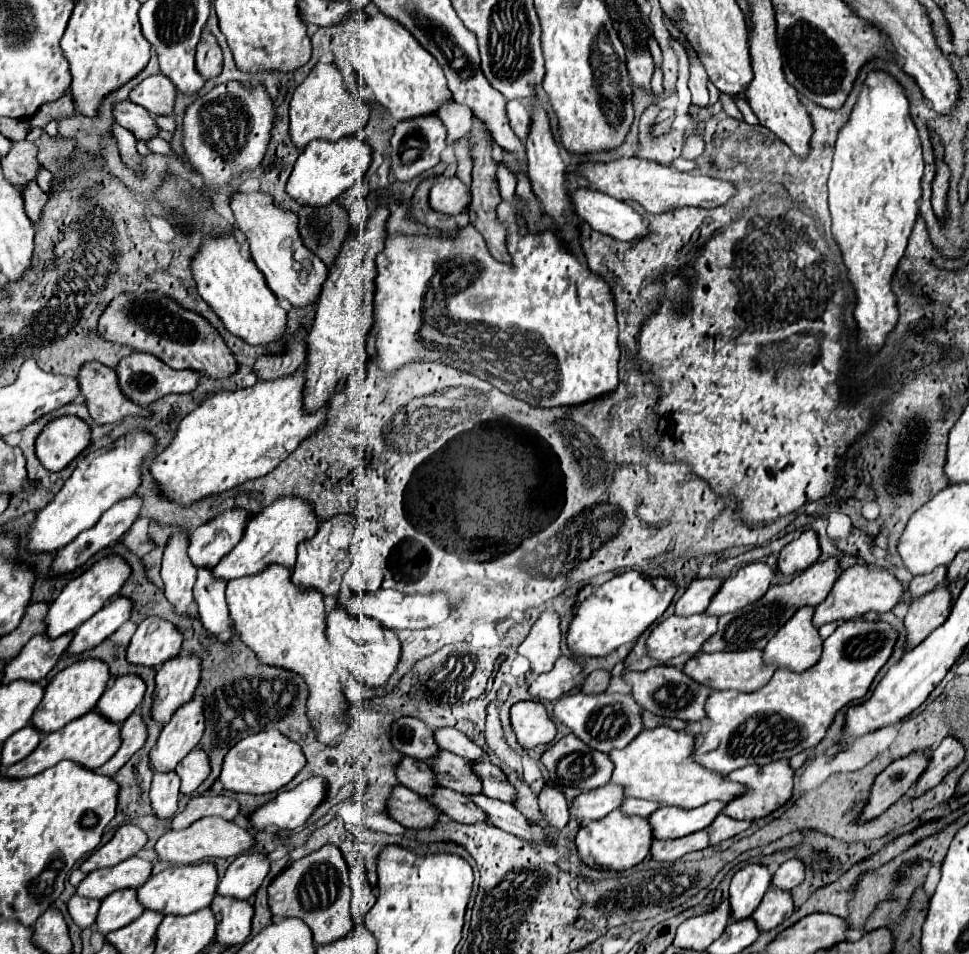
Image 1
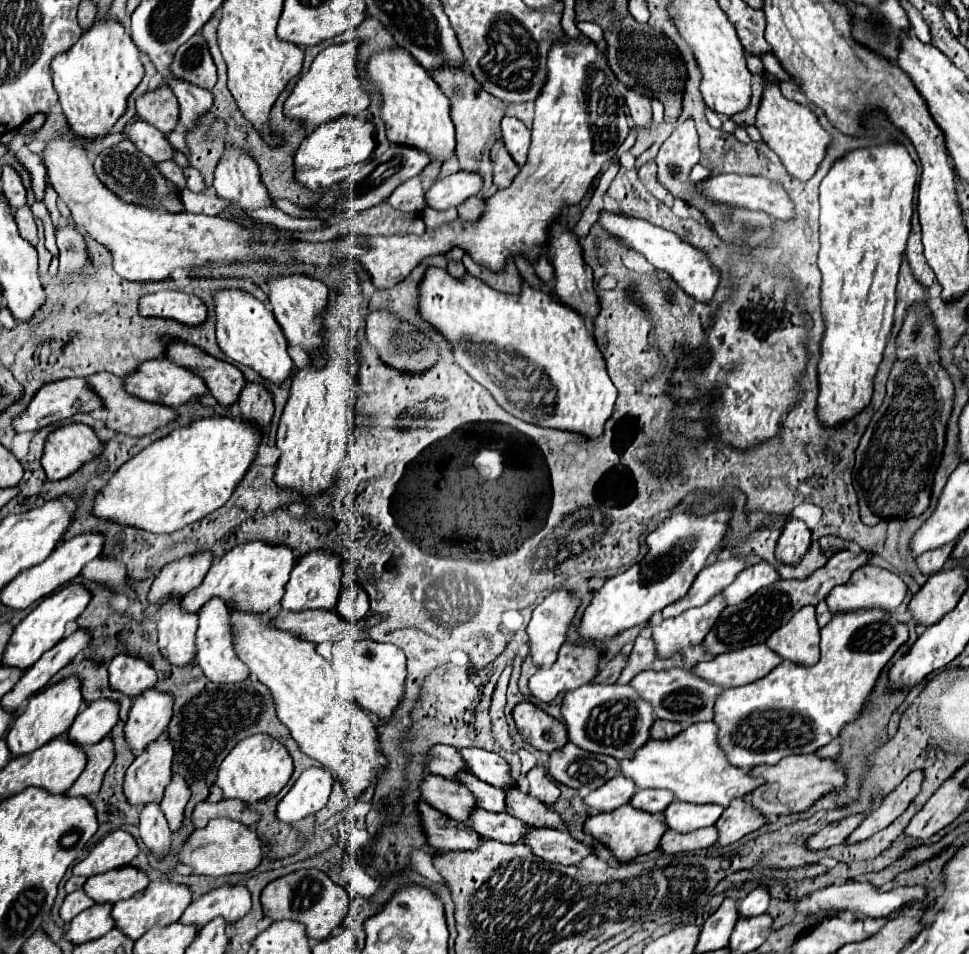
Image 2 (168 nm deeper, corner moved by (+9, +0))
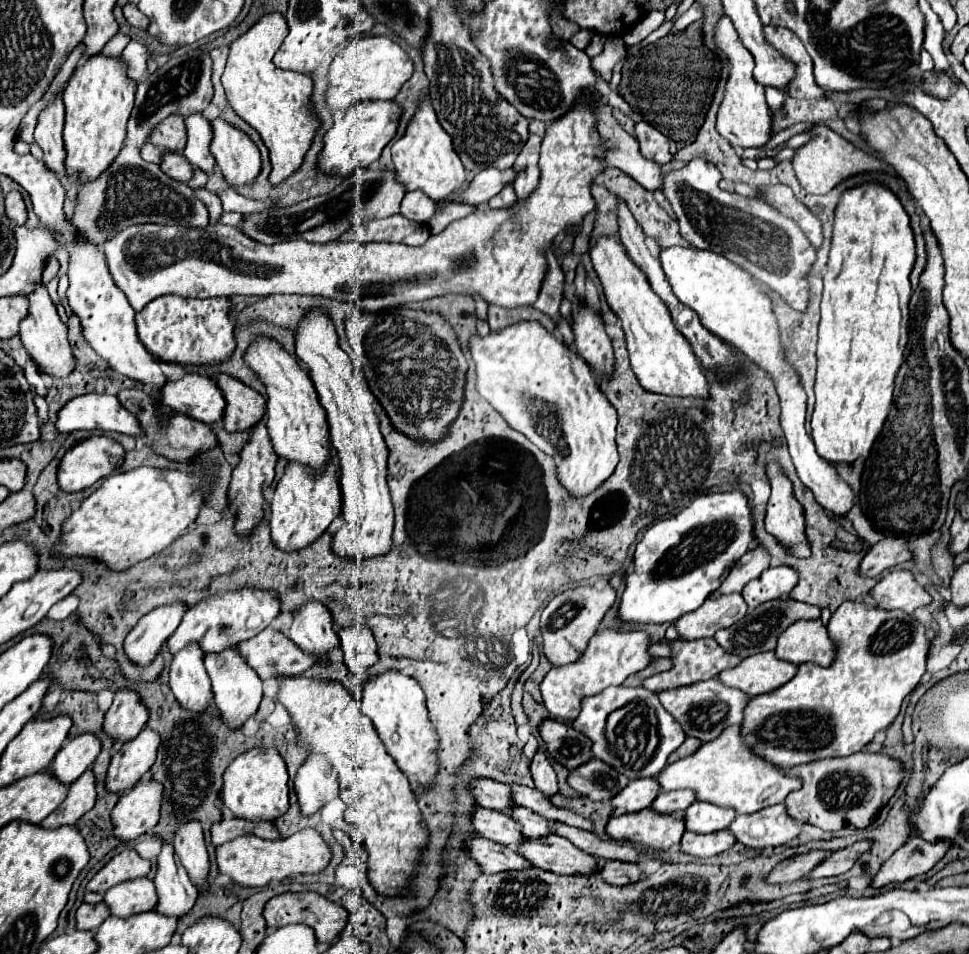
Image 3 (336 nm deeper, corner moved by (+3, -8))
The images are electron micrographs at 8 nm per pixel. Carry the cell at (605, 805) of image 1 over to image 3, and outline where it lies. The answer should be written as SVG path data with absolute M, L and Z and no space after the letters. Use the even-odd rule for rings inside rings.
M641 778L631 780L617 796L613 796L609 802L615 808L615 812L639 812L643 808L649 808L655 796L659 794L659 784L655 778Z

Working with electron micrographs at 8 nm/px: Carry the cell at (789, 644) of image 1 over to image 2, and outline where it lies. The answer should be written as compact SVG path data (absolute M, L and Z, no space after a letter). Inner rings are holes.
M815 606L801 608L785 626L775 630L765 644L781 658L795 664L815 664L815 650L819 654L819 626L815 620Z

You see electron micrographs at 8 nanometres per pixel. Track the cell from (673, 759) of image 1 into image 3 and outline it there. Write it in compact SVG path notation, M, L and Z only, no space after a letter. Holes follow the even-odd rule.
M729 726L715 740L705 742L695 754L667 764L655 780L663 792L693 790L697 800L711 802L715 806L727 806L737 814L753 814L771 804L779 804L793 790L799 790L799 778L787 778L783 770L773 768L755 756L739 738L739 726Z

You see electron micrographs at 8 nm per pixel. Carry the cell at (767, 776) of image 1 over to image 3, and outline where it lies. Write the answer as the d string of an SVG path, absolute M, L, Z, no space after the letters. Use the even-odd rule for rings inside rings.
M855 752L845 758L827 758L819 762L799 764L787 770L793 778L801 778L801 790L791 792L785 798L785 808L795 822L813 824L823 830L839 830L841 826L865 828L873 822L877 812L893 796L895 788L903 780L901 762L883 754Z

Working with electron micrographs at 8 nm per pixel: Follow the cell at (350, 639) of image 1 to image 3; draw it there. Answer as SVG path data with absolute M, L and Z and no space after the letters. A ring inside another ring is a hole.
M387 670L383 674L375 674L363 682L361 710L367 718L371 718L381 742L395 758L397 766L405 772L405 776L413 784L429 786L437 772L437 734L427 718L425 694L419 682L413 676L403 674L401 670Z

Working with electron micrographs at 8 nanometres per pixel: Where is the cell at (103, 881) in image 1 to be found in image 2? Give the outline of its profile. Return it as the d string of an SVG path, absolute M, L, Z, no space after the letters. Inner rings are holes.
M127 866L89 878L83 890L97 904L115 904L145 890L145 886L149 886L147 874L143 870Z

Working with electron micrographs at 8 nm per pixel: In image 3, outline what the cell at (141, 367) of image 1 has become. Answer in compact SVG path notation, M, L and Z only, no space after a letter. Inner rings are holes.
M185 374L179 380L167 380L161 388L161 404L187 414L189 418L215 424L223 418L225 400L215 380L201 374Z

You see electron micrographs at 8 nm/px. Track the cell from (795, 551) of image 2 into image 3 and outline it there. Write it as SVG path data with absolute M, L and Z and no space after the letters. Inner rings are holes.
M777 462L767 464L767 474L771 482L771 498L767 502L765 516L767 532L775 536L789 554L797 558L811 556L811 542L807 542L805 534L803 506L795 500L791 482L781 472Z

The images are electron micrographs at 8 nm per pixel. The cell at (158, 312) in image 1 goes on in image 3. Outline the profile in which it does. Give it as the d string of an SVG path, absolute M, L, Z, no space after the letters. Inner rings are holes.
M217 374L215 380L227 402L223 416L223 424L227 432L249 430L255 422L263 418L265 398L259 392L245 386L243 382L237 382L229 374Z

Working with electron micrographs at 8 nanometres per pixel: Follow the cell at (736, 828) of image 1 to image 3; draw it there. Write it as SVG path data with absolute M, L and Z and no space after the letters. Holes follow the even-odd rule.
M775 804L747 816L737 816L729 830L749 848L765 848L793 840L799 834L799 824L789 818L783 804Z

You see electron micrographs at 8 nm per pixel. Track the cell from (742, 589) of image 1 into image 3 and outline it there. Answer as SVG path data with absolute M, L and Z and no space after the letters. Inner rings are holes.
M771 566L759 578L751 580L743 588L743 598L749 608L755 608L767 600L775 600L789 594L797 584L797 572L789 566Z

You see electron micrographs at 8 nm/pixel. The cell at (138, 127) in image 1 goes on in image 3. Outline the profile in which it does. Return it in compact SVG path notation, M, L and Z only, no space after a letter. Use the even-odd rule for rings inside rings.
M169 150L163 152L159 168L161 168L167 176L171 176L171 178L175 178L175 180L179 180L179 182L191 180L191 176L193 176L193 166L191 166L191 162L187 162L187 158L185 158L183 154L179 154L179 152L169 152Z

